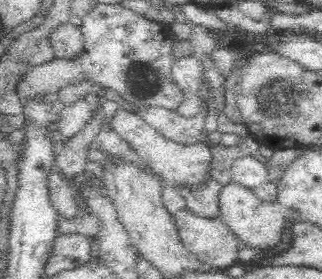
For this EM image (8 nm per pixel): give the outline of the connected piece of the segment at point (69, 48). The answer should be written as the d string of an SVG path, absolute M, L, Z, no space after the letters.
M70 22L60 25L50 35L50 45L55 59L74 61L84 55L84 36L81 28L74 27Z

